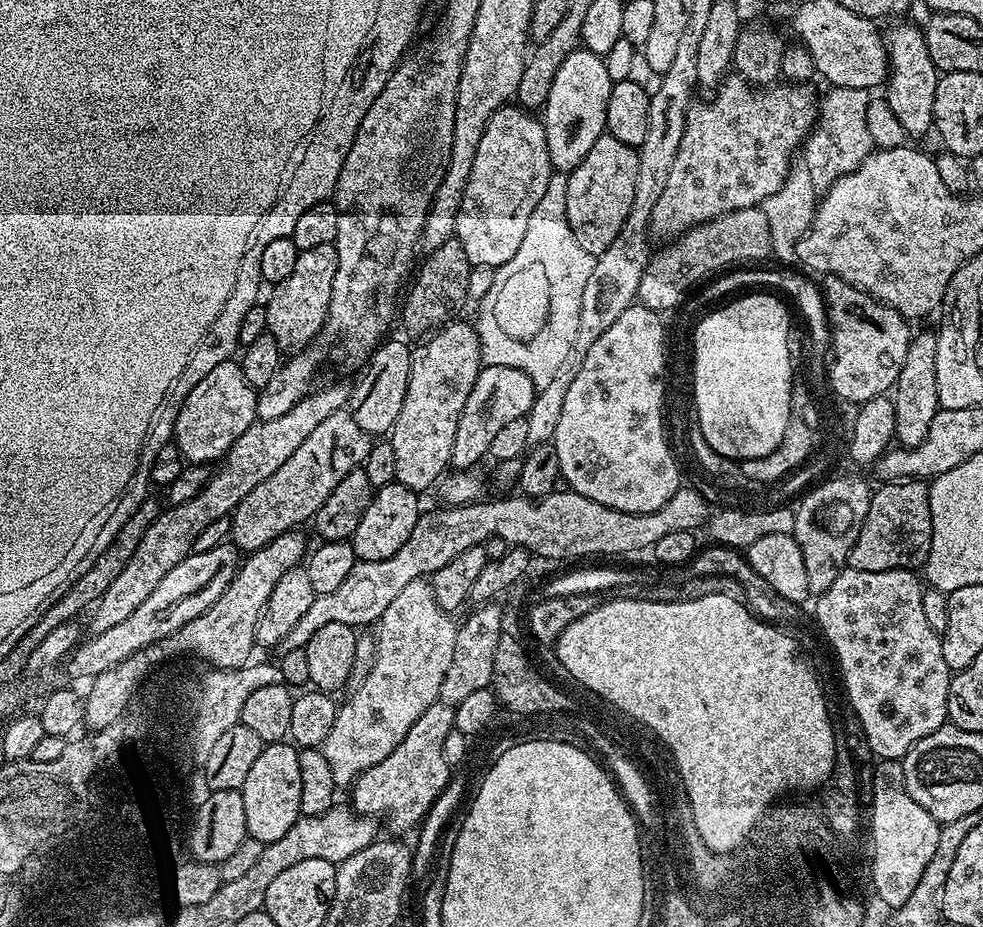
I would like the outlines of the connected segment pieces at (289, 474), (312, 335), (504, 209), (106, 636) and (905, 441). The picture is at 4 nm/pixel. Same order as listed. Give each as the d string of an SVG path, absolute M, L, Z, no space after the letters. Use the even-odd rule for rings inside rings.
M347 409L330 414L270 478L260 482L239 503L230 517L231 543L239 551L250 553L307 519L313 519L338 482L350 470L363 465L373 443L373 437L354 422Z
M335 244L314 246L314 250L300 252L294 272L271 289L266 332L285 353L295 354L309 347L324 329L330 306L330 290L334 290L334 270L338 270Z
M505 106L497 110L484 127L482 142L478 142L478 154L474 154L474 170L470 170L456 219L454 236L460 240L472 266L498 269L510 262L510 258L514 258L518 246L522 246L530 214L534 214L534 206L542 202L542 194L546 194L546 186L553 171L541 117L519 106Z
M222 543L205 553L192 552L185 560L178 562L178 566L174 566L174 570L170 570L170 574L166 574L158 586L154 586L150 598L146 598L146 602L142 602L142 606L138 606L130 618L118 622L118 626L110 626L110 630L102 630L102 634L92 636L88 642L86 640L68 653L62 669L76 680L83 676L95 678L118 666L118 662L130 658L130 654L157 644L162 638L186 626L186 622L194 622L194 618L206 614L206 610L218 602L237 568L238 552L231 543Z
M917 331L906 350L906 362L902 362L902 370L896 379L894 389L894 430L895 443L905 448L918 446L928 437L930 426L934 422L934 414L940 411L938 398L938 378L936 377L936 359L938 358L937 333Z

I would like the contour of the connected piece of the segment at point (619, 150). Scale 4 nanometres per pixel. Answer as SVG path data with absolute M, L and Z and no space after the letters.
M603 135L590 146L590 154L582 158L580 165L574 171L567 173L568 184L566 185L566 218L570 222L570 230L574 230L574 239L578 246L586 250L586 254L598 257L602 255L618 232L622 230L623 223L634 201L634 186L637 185L640 153L637 149L626 146L626 142L618 142L618 138Z

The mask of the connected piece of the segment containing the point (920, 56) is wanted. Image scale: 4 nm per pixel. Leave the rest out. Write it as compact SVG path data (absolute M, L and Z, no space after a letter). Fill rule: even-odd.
M900 24L892 33L887 33L886 47L890 71L886 81L886 99L890 110L905 128L907 135L924 136L933 131L932 115L934 114L934 90L938 73L926 50L923 31L912 24Z

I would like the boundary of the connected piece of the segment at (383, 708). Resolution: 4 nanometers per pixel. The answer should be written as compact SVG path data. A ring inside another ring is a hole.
M427 579L410 582L410 586L406 586L406 590L402 590L402 594L398 594L398 598L394 598L394 602L390 602L390 606L386 606L386 610L381 614L378 621L380 633L376 632L374 636L377 646L377 661L374 663L374 670L367 675L362 690L353 696L348 696L345 699L345 704L341 703L337 707L334 726L331 727L330 734L326 735L326 740L322 745L326 763L334 773L334 782L338 786L351 786L362 773L370 770L370 766L378 766L378 762L383 762L384 759L390 758L390 754L394 754L398 742L402 742L402 738L406 738L406 734L410 734L410 726L414 726L414 722L418 722L418 718L422 718L422 714L426 714L426 710L430 710L430 706L439 701L440 691L442 690L442 678L446 678L446 670L450 667L450 658L454 658L454 642L456 641L457 625L455 623L452 624L452 620L453 617L449 613L444 612L442 606L438 606L438 602L434 598L432 585Z

